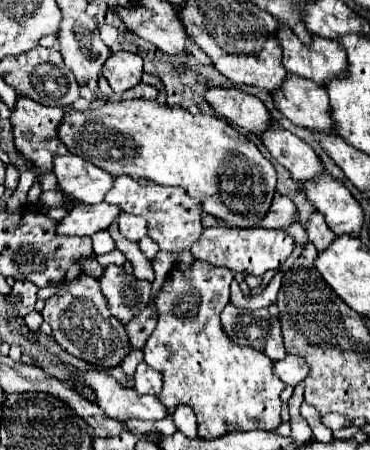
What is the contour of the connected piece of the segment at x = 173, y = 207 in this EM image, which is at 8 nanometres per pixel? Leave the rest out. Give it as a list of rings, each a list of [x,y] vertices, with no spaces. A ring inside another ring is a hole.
[[[120,176],[114,178],[114,186],[108,190],[104,202],[118,206],[126,214],[144,216],[148,222],[148,236],[160,246],[160,250],[166,252],[190,250],[190,246],[200,238],[202,232],[200,218],[204,212],[200,212],[200,204],[196,204],[196,200],[192,200],[182,188],[160,184],[142,186],[130,176]]]

